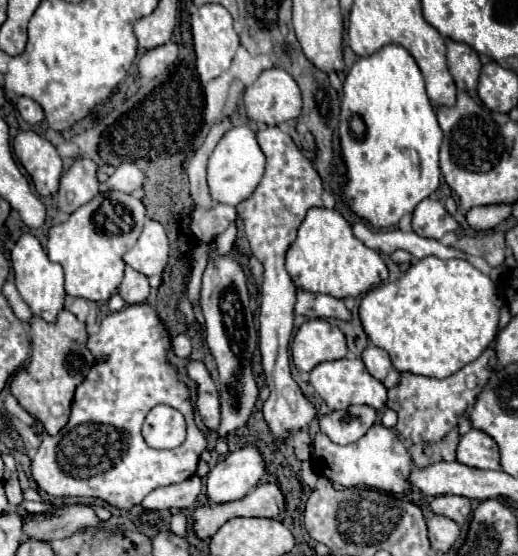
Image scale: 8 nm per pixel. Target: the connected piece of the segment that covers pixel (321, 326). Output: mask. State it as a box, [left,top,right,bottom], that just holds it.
[292,319,348,371]

